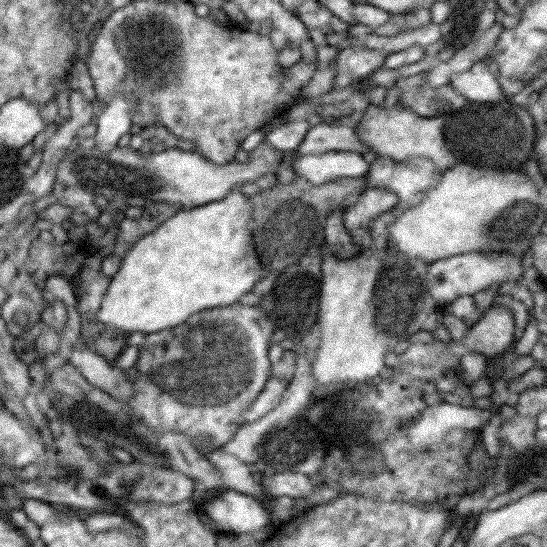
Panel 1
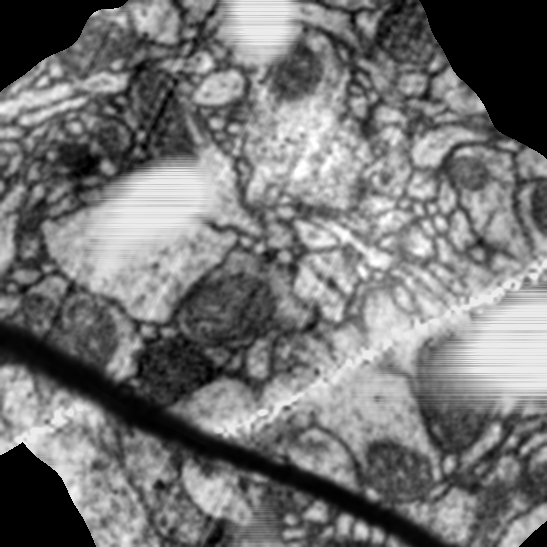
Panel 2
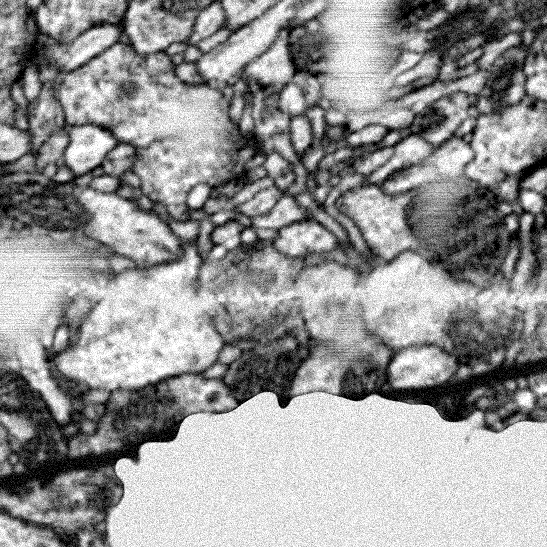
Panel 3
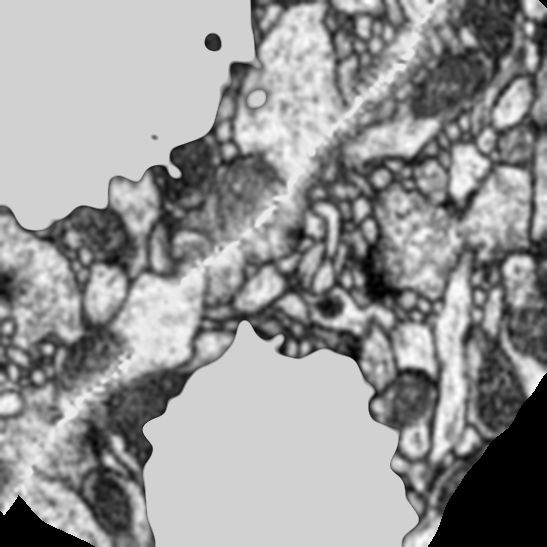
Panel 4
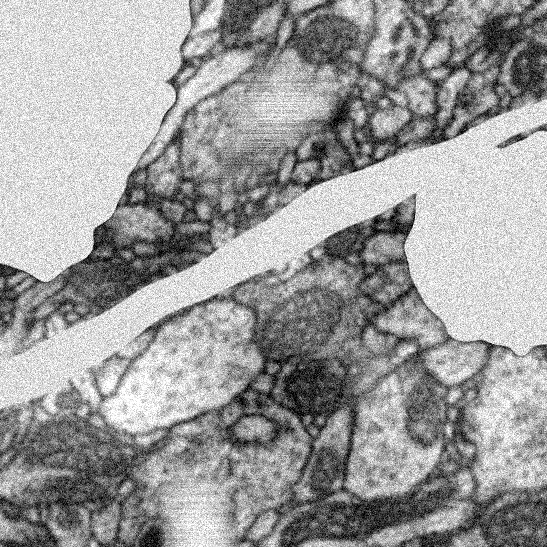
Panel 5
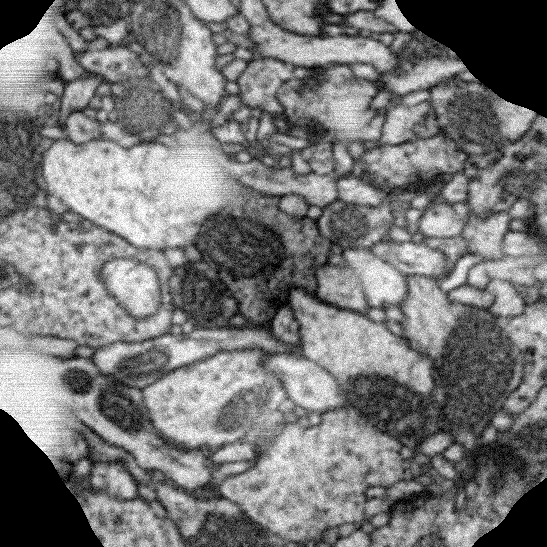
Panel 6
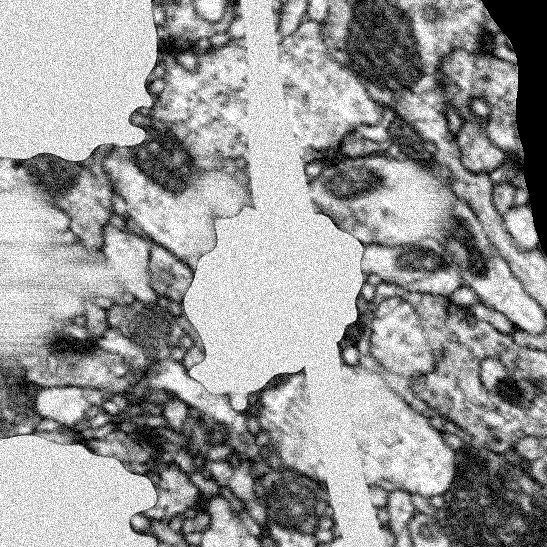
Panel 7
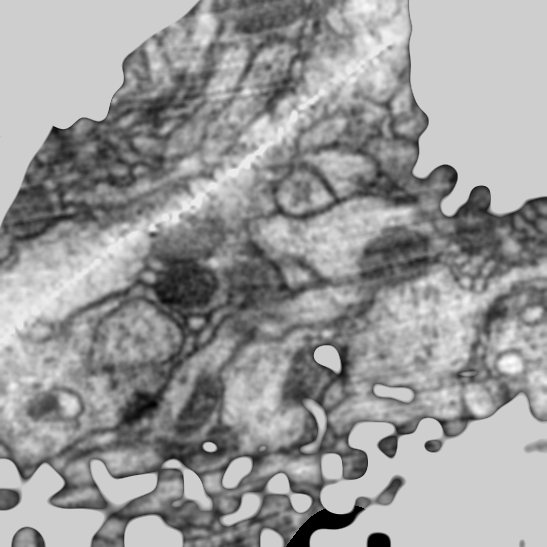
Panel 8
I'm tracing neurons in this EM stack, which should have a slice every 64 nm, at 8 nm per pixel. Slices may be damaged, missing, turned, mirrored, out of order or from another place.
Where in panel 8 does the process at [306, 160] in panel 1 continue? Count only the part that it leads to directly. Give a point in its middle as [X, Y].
[347, 173]

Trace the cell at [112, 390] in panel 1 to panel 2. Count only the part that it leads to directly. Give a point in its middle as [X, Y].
[4, 222]

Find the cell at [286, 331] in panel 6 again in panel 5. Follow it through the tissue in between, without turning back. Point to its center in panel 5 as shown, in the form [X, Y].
[380, 344]

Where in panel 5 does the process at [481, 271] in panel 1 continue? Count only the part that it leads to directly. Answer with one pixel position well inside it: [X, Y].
[461, 359]

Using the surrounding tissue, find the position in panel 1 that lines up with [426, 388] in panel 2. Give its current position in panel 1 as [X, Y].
[469, 161]

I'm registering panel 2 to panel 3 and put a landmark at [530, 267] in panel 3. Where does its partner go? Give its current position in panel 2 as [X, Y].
[477, 481]

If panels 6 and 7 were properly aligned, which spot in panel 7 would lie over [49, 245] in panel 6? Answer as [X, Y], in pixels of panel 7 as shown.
[460, 403]

